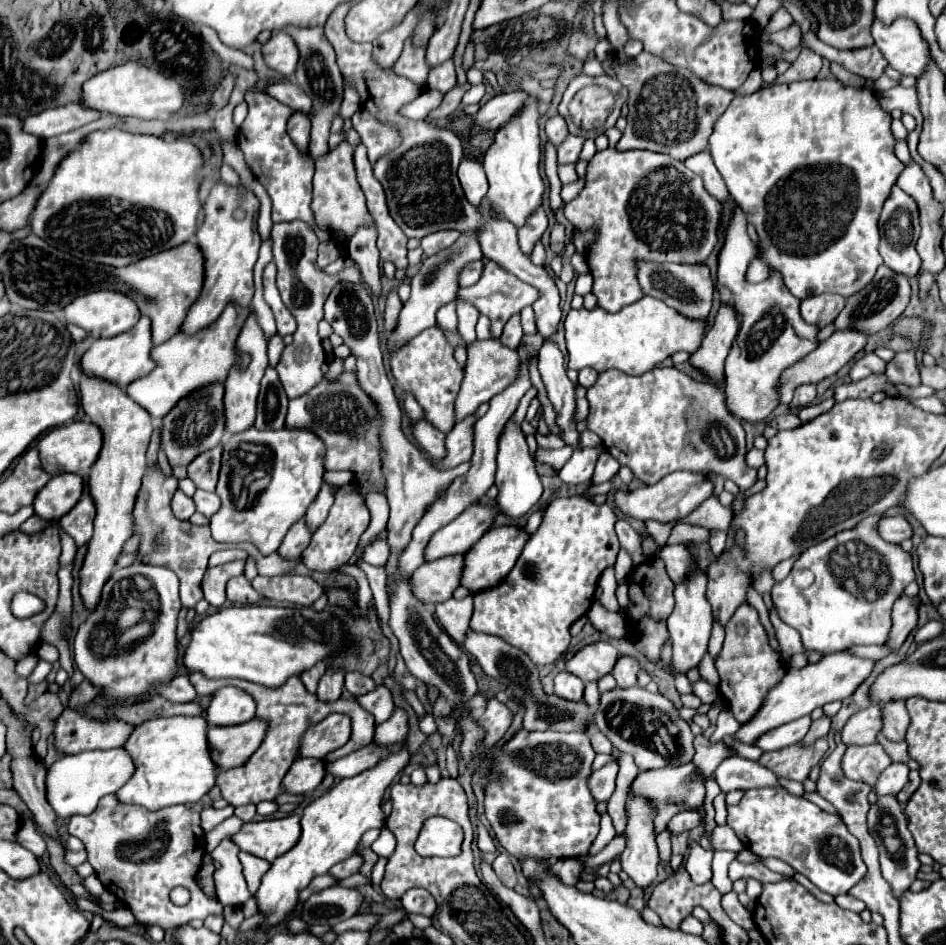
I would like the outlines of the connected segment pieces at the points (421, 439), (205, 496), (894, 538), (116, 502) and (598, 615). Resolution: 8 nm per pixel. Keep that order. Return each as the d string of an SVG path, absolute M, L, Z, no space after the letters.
M420 419L416 423L412 423L412 437L416 441L416 445L420 449L424 449L430 459L438 459L440 455L444 455L444 433L438 431L436 427L432 427L428 421Z
M196 491L194 493L194 503L196 503L196 511L200 511L202 515L210 517L220 509L220 497L216 493L208 493L208 491Z
M896 515L896 517L886 517L886 519L880 519L878 523L878 533L884 541L888 543L902 543L904 539L908 539L912 535L912 529L906 521L906 517L902 515Z
M80 377L80 403L90 423L94 423L102 433L102 449L88 473L88 491L96 505L94 535L88 541L88 551L78 573L80 577L80 597L88 613L92 613L100 601L102 587L116 567L124 543L132 535L132 511L140 491L140 479L146 473L146 449L152 435L150 415L132 399L124 395L124 389L94 377Z
M594 603L590 607L590 611L586 613L586 617L590 619L590 623L594 625L596 631L608 635L610 639L626 639L628 637L626 619L620 613L610 613L610 611L602 609L598 603Z

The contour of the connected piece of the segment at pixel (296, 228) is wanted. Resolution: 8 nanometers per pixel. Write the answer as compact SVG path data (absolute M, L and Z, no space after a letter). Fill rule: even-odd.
M290 221L290 223L276 223L272 227L272 241L274 241L274 263L278 267L276 275L276 285L280 289L284 305L290 309L294 315L298 327L294 333L292 345L286 345L282 351L282 357L276 365L276 371L280 375L280 381L286 389L286 395L300 397L306 395L310 389L314 389L322 381L322 363L326 361L326 353L322 347L322 339L318 337L318 323L322 319L322 305L326 297L330 295L332 285L336 285L336 279L326 275L322 269L316 267L316 249L318 249L318 239L314 231L300 221Z

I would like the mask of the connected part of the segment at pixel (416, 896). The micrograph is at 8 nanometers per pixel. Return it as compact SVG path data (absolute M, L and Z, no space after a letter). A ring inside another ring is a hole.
M410 889L402 899L402 907L406 913L418 913L424 917L432 917L436 911L436 901L426 889Z

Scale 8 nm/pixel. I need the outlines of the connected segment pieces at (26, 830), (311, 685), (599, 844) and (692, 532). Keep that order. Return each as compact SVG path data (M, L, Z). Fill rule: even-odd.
M28 821L24 823L22 831L16 833L16 843L20 843L24 849L32 851L36 857L42 857L42 853L46 851L46 843L44 839L34 831L34 825Z
M318 661L314 667L306 669L306 671L300 675L300 679L302 679L304 687L306 687L310 693L314 693L314 691L316 691L316 687L318 687L318 679L322 677L324 667L326 667L326 663L324 663L324 661Z
M604 813L604 815L602 815L600 833L598 833L598 837L594 839L594 843L592 843L592 847L590 847L590 855L594 855L594 853L598 853L600 849L604 849L604 847L614 839L614 835L616 835L616 831L614 831L612 819L610 819L608 813Z
M681 521L673 527L665 546L684 544L686 542L702 543L708 541L709 537L709 530Z

